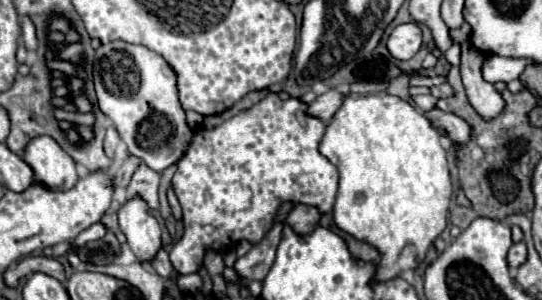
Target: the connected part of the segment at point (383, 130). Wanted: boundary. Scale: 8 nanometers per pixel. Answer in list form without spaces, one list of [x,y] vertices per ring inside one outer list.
[[[343,93],[343,103],[327,123],[319,151],[337,165],[339,171],[339,193],[333,207],[337,227],[381,251],[377,281],[397,277],[401,265],[411,265],[411,269],[415,269],[415,261],[423,261],[431,243],[445,229],[453,195],[447,151],[443,149],[441,133],[433,123],[423,115],[423,111],[389,93],[361,97]]]

